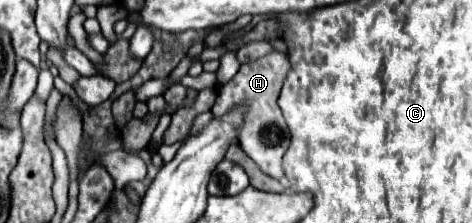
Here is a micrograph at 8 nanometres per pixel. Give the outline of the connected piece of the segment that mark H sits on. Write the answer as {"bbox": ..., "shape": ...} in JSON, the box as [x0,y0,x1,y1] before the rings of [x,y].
{"bbox":[212,52,290,180],"shape":[[[272,52],[264,58],[258,58],[256,62],[248,62],[244,66],[240,66],[236,76],[228,84],[218,88],[216,104],[212,108],[212,114],[220,116],[220,114],[226,114],[236,104],[248,104],[246,122],[244,122],[244,128],[240,130],[238,142],[244,148],[244,152],[262,168],[262,172],[266,172],[278,180],[282,180],[282,176],[284,176],[282,156],[288,150],[290,132],[288,132],[288,126],[284,122],[284,116],[282,116],[276,100],[278,100],[278,94],[280,94],[280,88],[282,88],[282,82],[286,78],[288,70],[290,70],[290,62],[282,52]]]}

